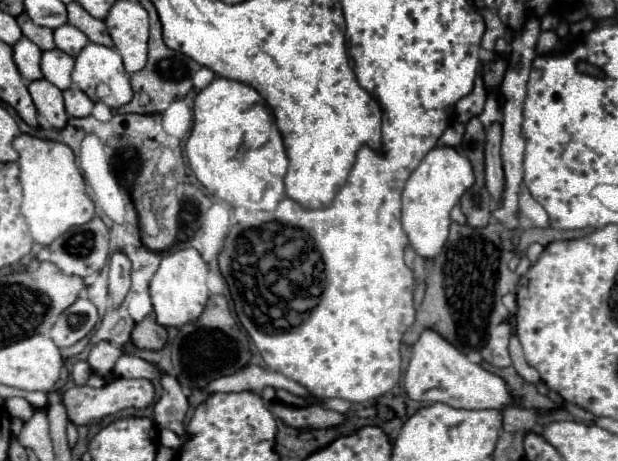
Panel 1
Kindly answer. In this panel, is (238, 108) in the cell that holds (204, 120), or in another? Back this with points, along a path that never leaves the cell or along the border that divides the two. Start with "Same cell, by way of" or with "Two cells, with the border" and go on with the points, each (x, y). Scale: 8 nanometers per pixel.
Same cell, by way of (221, 113)

